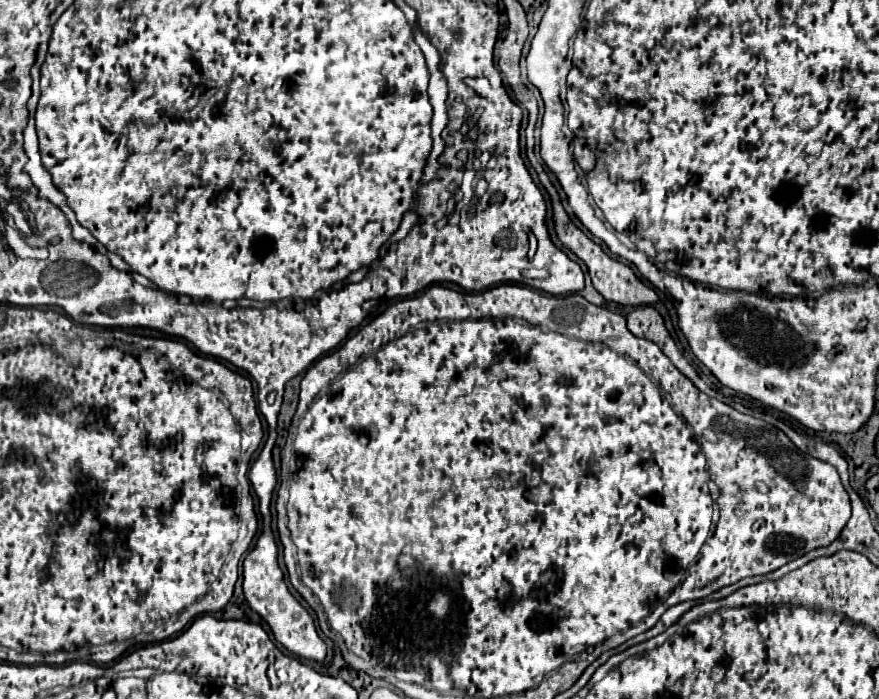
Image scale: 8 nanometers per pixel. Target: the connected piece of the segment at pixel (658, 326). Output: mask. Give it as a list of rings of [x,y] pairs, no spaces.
[[[638,306],[636,310],[632,310],[628,316],[628,330],[638,336],[638,338],[646,338],[652,340],[672,362],[674,366],[690,378],[690,364],[684,360],[684,356],[678,352],[674,340],[670,338],[662,316],[652,308],[652,306]]]

